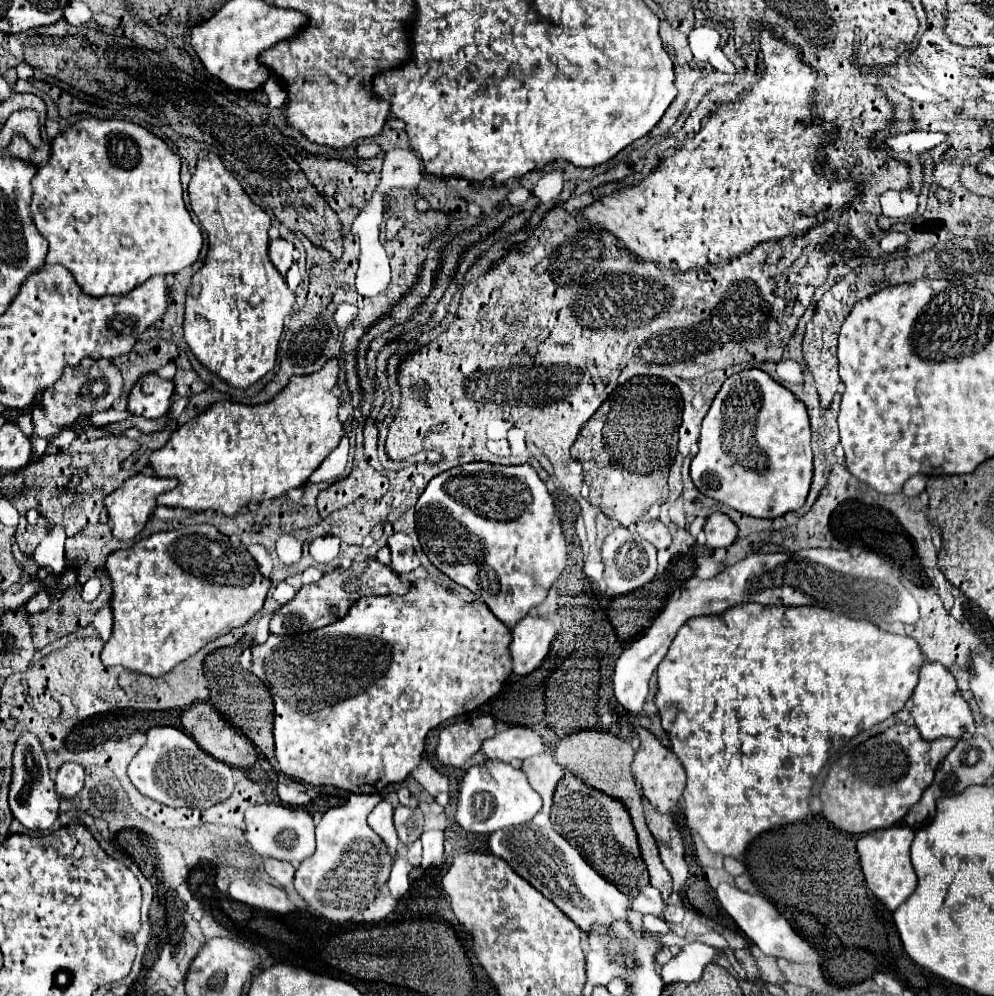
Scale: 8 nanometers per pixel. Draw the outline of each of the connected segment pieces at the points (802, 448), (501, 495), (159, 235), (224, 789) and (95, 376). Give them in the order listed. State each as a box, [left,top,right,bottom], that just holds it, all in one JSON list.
[[690,369,812,519],[416,463,568,629],[32,117,202,297],[128,727,234,809],[32,357,122,439]]

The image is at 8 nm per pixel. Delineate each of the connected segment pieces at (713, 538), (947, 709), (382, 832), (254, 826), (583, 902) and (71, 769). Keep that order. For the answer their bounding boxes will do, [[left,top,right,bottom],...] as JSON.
[[704,513,738,549],[912,661,976,741],[368,801,398,851],[246,803,314,867],[488,823,630,935],[54,763,84,797]]

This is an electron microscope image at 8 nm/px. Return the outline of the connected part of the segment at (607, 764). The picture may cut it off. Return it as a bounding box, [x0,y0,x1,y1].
[556,729,672,901]

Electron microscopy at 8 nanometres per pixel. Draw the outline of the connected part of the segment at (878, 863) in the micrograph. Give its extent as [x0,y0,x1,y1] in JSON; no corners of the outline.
[856,825,916,911]

